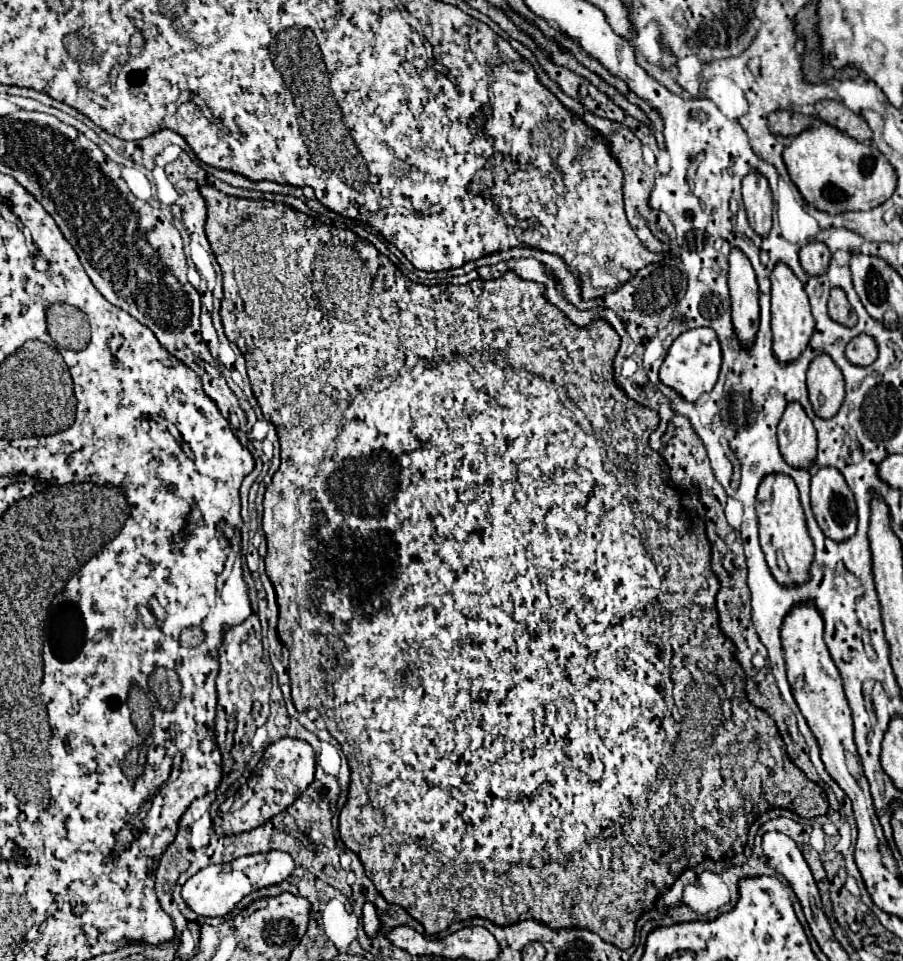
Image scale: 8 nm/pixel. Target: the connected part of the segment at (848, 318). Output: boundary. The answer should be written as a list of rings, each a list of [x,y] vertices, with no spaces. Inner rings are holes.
[[[834,288],[834,290],[830,292],[828,316],[830,316],[834,322],[838,322],[838,324],[842,324],[842,326],[848,326],[848,328],[852,328],[852,326],[856,324],[856,312],[854,312],[854,308],[850,306],[850,302],[846,300],[846,296],[844,296],[844,292],[842,292],[840,288]]]

